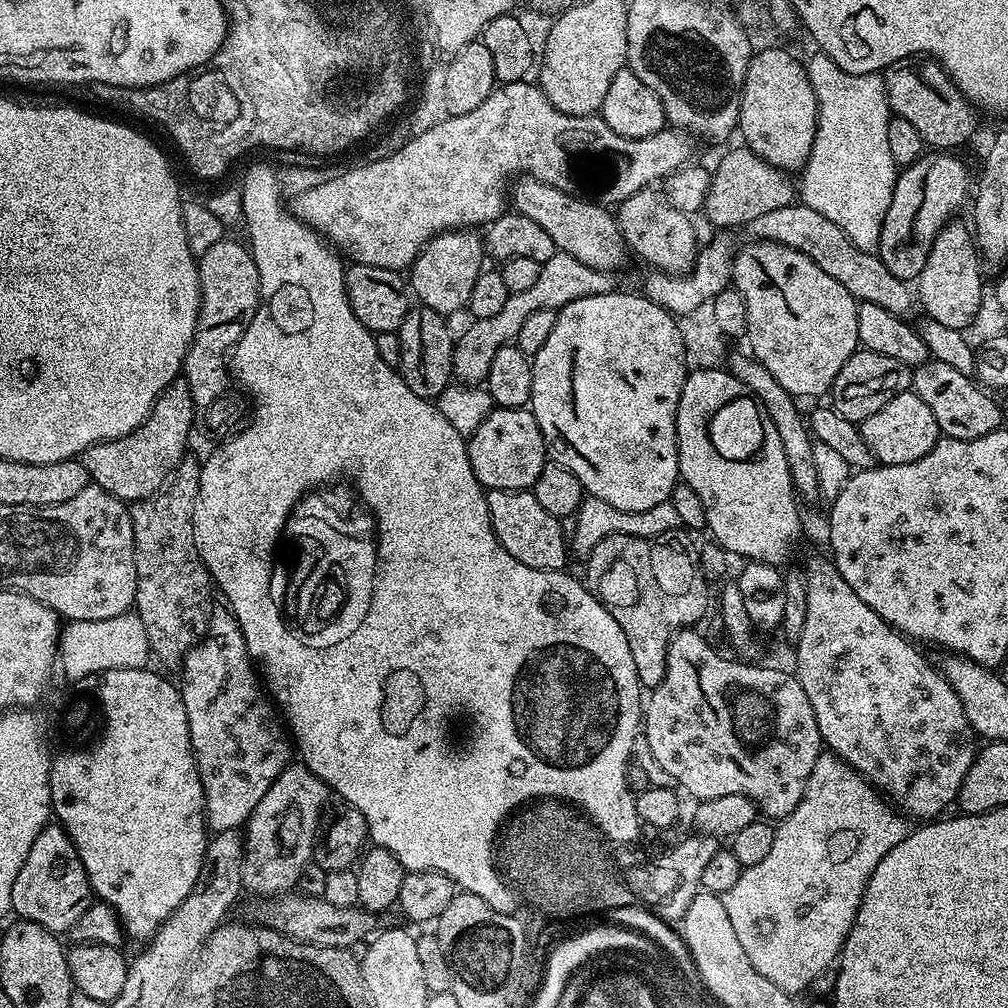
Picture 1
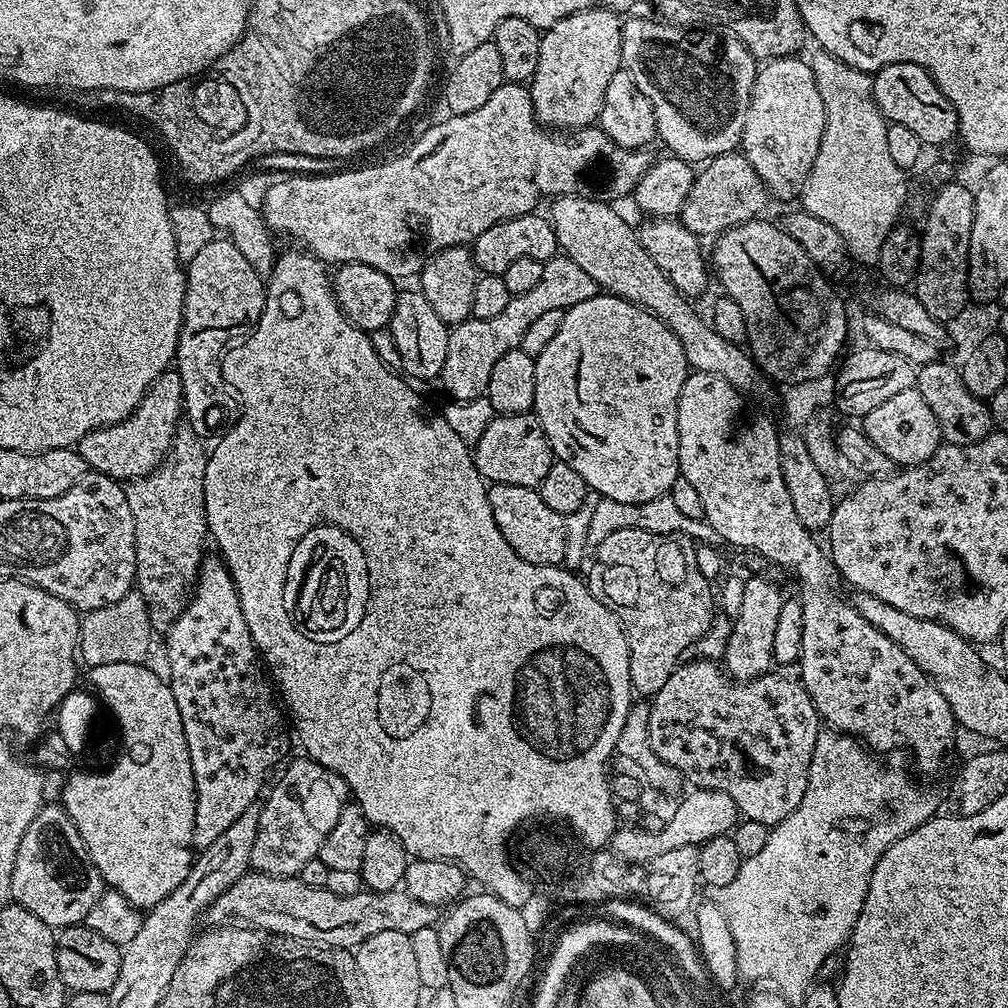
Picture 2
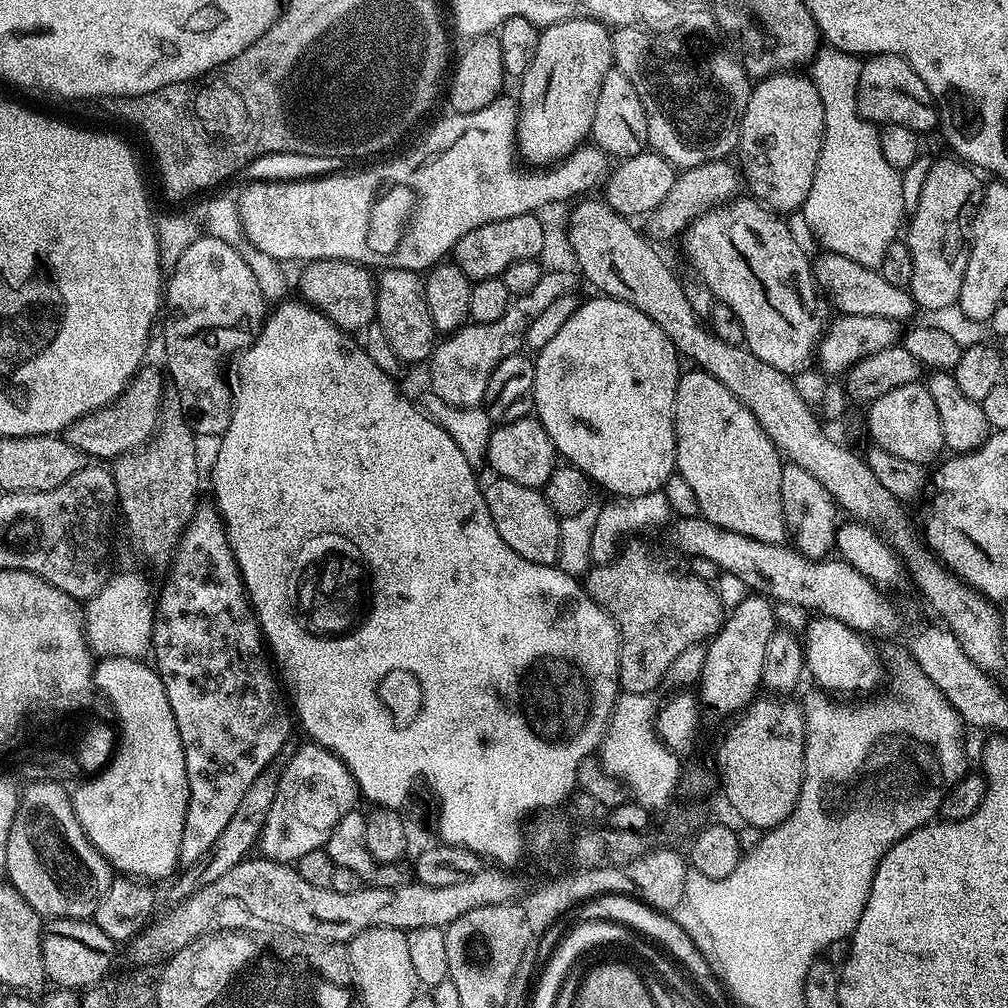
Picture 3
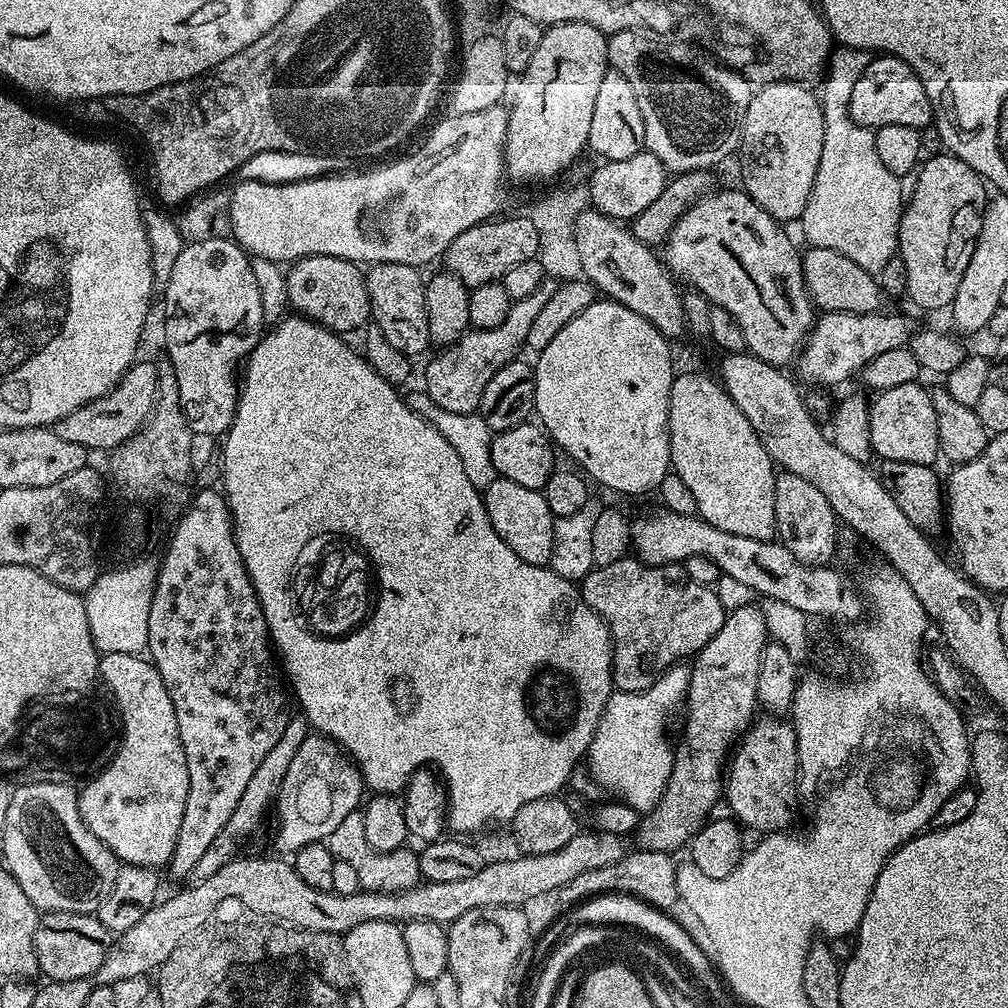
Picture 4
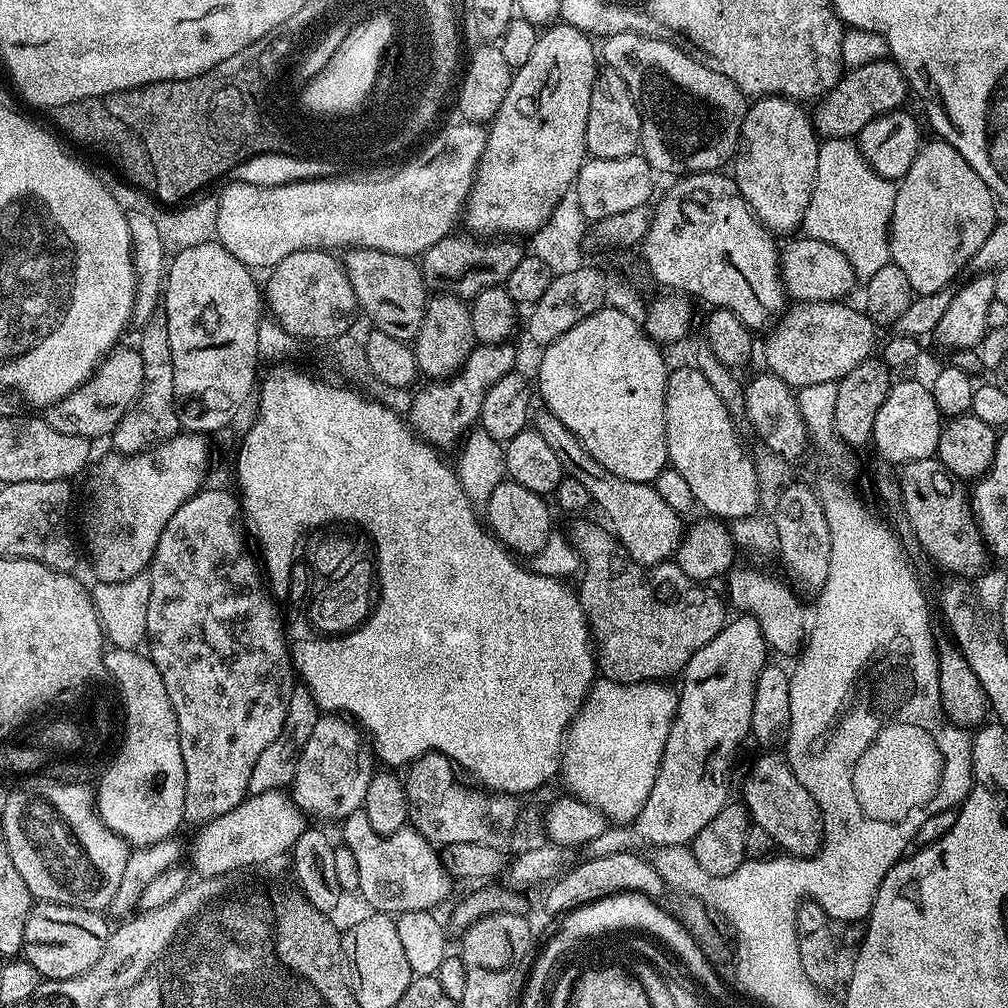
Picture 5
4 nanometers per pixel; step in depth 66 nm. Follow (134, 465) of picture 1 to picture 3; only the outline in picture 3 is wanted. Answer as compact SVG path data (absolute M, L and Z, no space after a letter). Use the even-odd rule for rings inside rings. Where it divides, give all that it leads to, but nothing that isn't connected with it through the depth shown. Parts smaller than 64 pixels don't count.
M141 367L128 389L105 408L75 420L66 430L66 439L83 452L85 457L96 462L115 462L137 450L143 449L151 441L161 419L162 405L166 395L166 376L156 368Z

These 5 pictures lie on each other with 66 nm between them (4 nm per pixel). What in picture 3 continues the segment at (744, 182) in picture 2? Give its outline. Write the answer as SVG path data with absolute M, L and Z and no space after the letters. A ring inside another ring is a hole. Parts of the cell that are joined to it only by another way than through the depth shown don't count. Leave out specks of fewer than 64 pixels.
M727 159L711 160L702 166L683 169L677 175L674 186L670 188L670 194L666 194L666 198L653 212L647 213L647 235L656 242L668 240L671 236L678 235L677 237L679 237L681 234L687 233L688 227L701 216L735 201L738 196L736 191L742 188L742 176L735 163L728 163L732 162Z

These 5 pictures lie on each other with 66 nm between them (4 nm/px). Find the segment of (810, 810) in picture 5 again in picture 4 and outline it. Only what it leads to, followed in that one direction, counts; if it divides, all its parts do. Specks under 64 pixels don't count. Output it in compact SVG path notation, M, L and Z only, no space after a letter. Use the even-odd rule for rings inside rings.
M784 718L757 719L739 737L734 755L726 768L726 804L732 807L731 815L745 828L756 828L762 833L783 832L791 829L796 820L796 796L798 797L798 773L800 763L796 755L795 727Z

